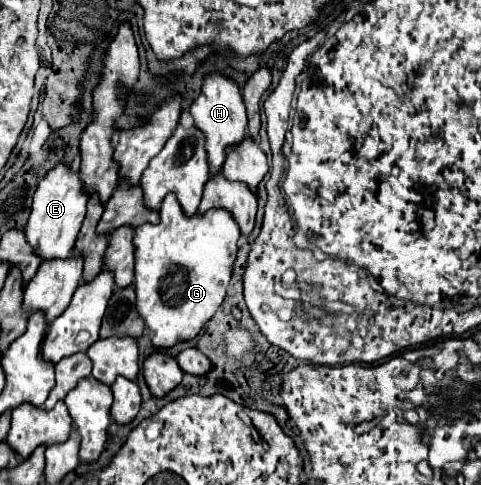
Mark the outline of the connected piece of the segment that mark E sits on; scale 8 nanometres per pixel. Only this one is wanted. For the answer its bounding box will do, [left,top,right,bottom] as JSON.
[25,163,89,261]

